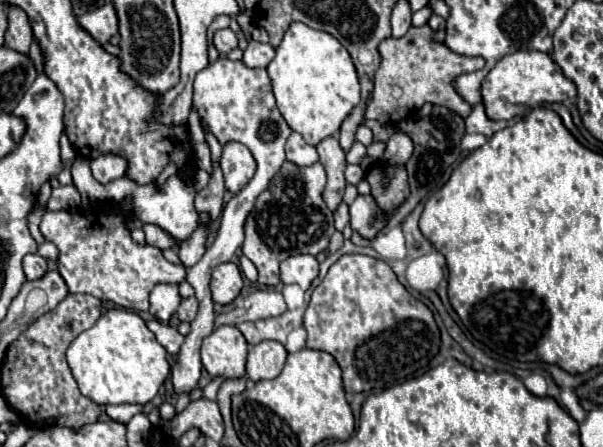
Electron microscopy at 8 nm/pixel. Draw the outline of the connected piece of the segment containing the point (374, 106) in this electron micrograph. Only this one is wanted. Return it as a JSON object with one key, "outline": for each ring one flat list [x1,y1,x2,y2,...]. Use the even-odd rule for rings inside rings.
{"outline":[[411,26,403,38,385,38,379,44,379,54,381,54,381,64,373,78,375,88,365,110,367,120,377,120,381,124,395,126,407,116,415,114,427,102,445,106,461,114,461,118,467,118,471,114,471,106,455,92,451,80,455,80,459,74,483,68,485,66,483,58,459,56,451,52,445,44,435,44,433,30,429,26,421,26,421,28]]}

